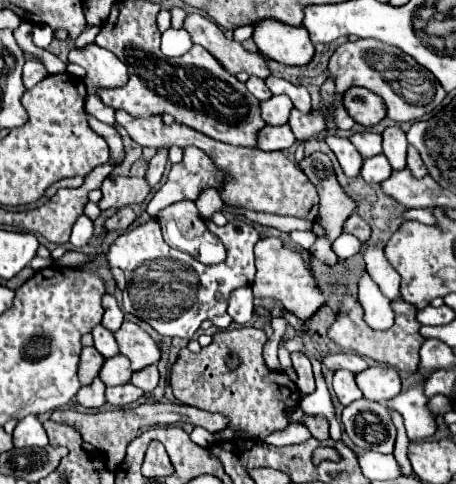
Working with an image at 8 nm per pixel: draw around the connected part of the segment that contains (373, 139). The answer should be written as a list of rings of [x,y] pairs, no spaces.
[[[372,131],[354,133],[354,135],[350,137],[350,141],[356,145],[358,153],[360,153],[364,159],[382,153],[382,135],[378,135],[378,133],[372,133]]]

